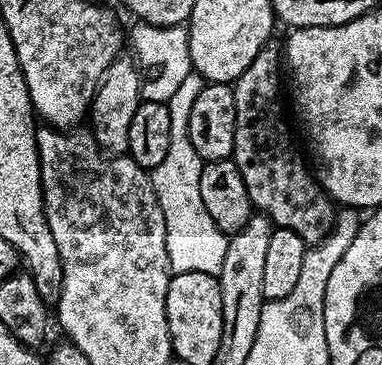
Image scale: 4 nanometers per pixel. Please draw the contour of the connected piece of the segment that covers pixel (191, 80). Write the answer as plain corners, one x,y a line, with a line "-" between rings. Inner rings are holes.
192,72
187,75
187,79
183,79
175,95
171,95
167,103
171,111
171,144
167,146
163,163
151,171
155,195
159,199
159,207
163,207
163,219
167,227
167,259
173,273
199,271
216,275
223,267
229,246
229,237
215,227
215,219
211,219
211,215
207,215
207,207
203,207
203,195
199,191
203,162
199,151
191,147
191,139
187,135
191,107
206,84
204,77

